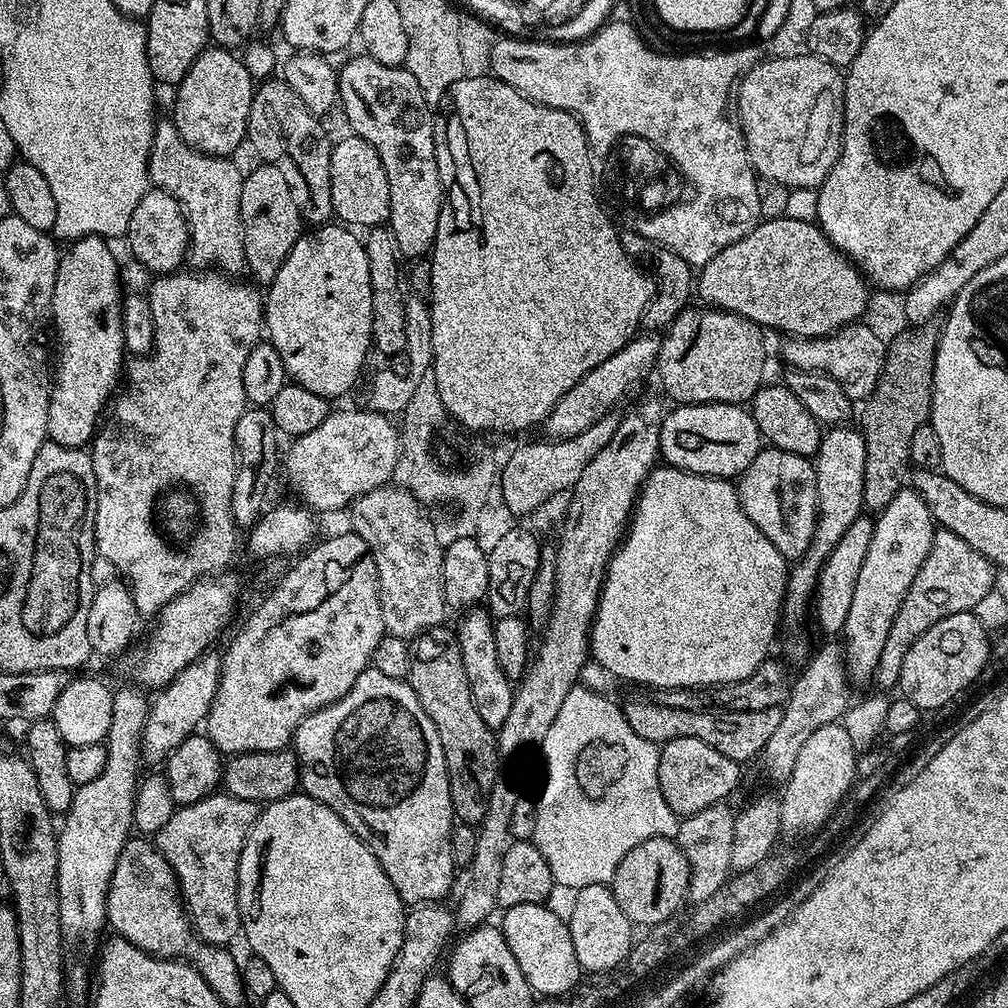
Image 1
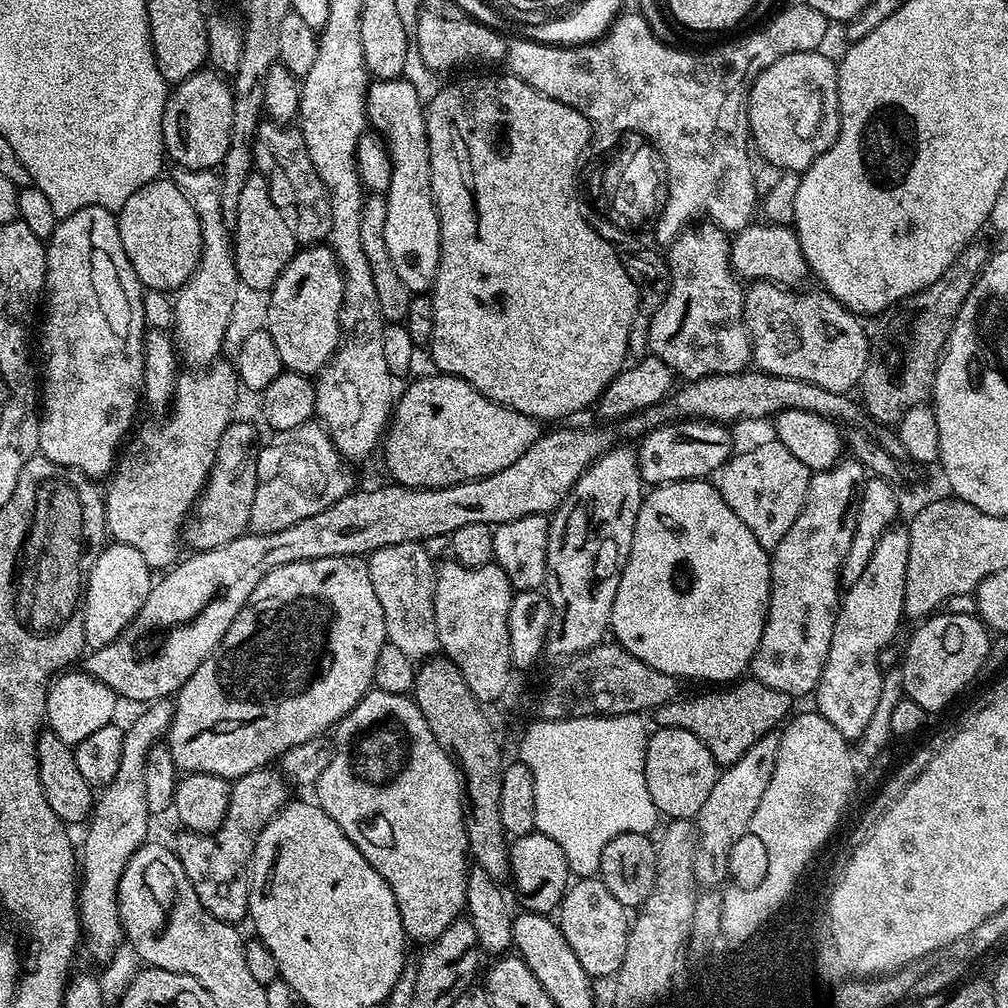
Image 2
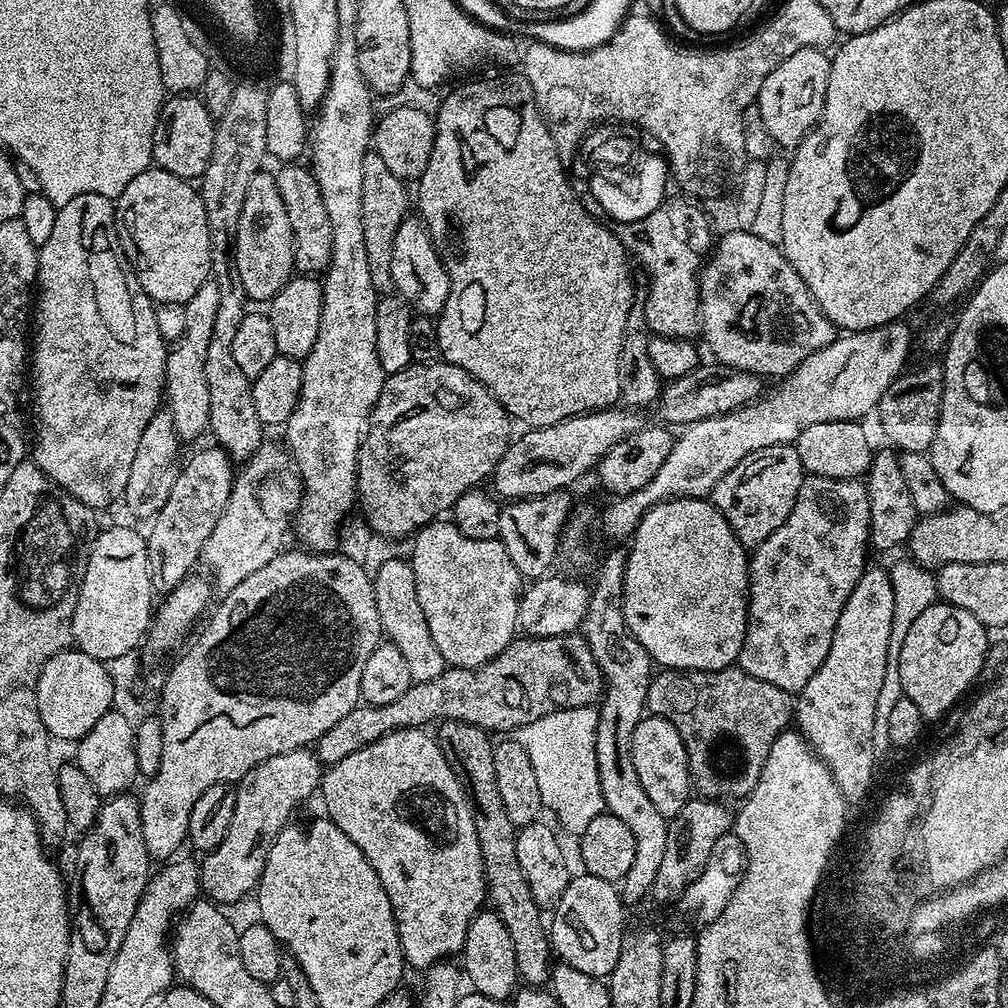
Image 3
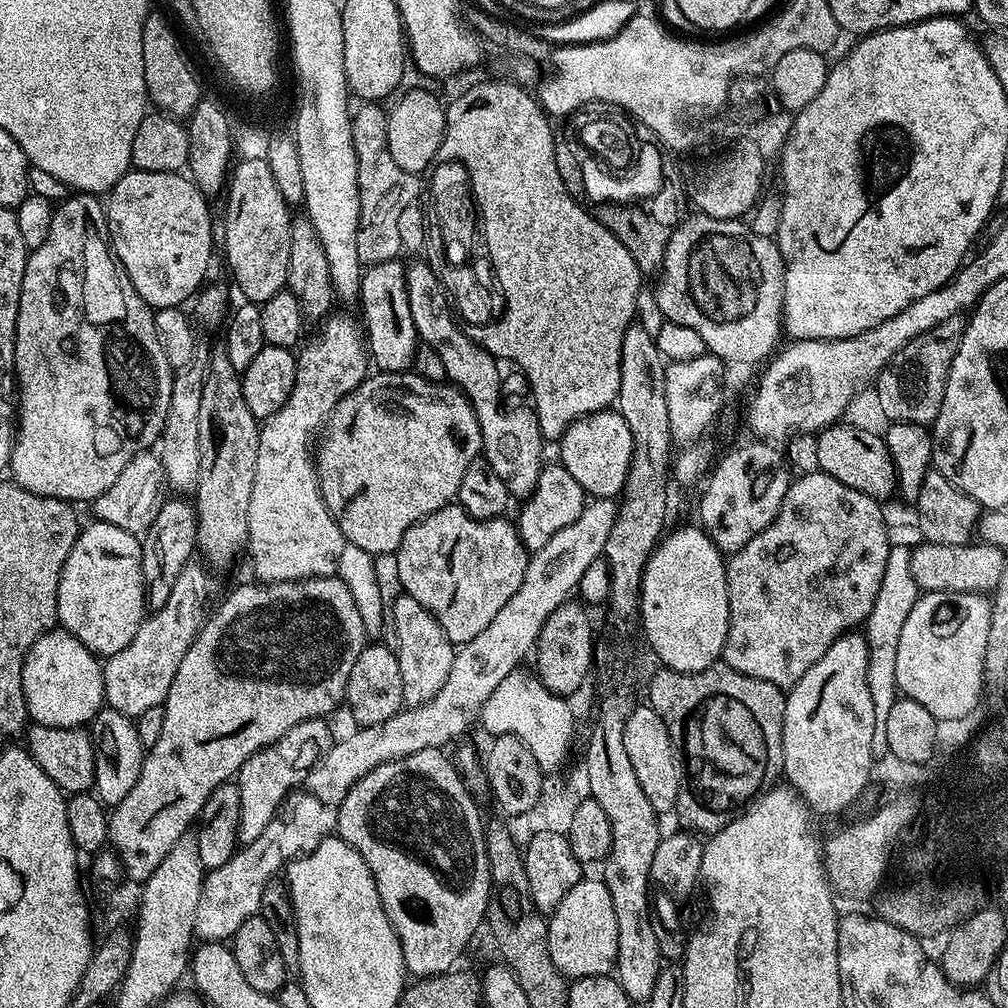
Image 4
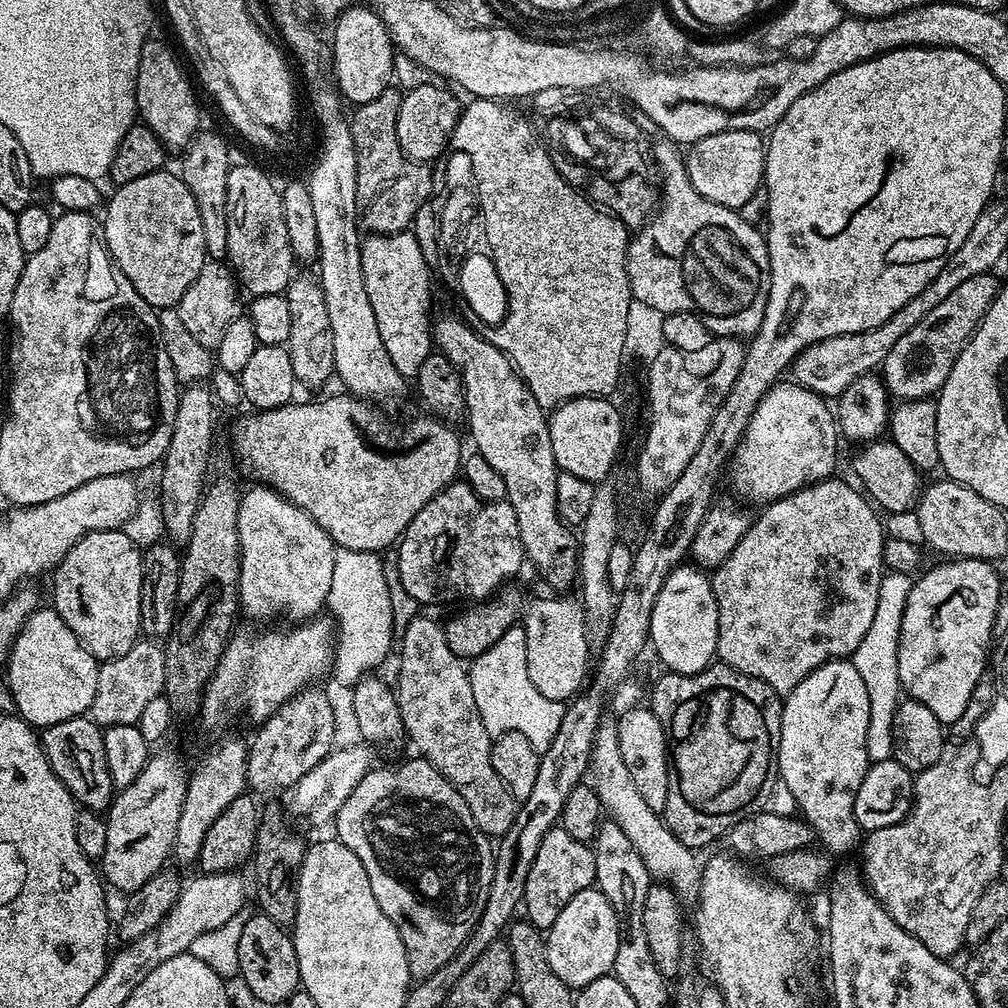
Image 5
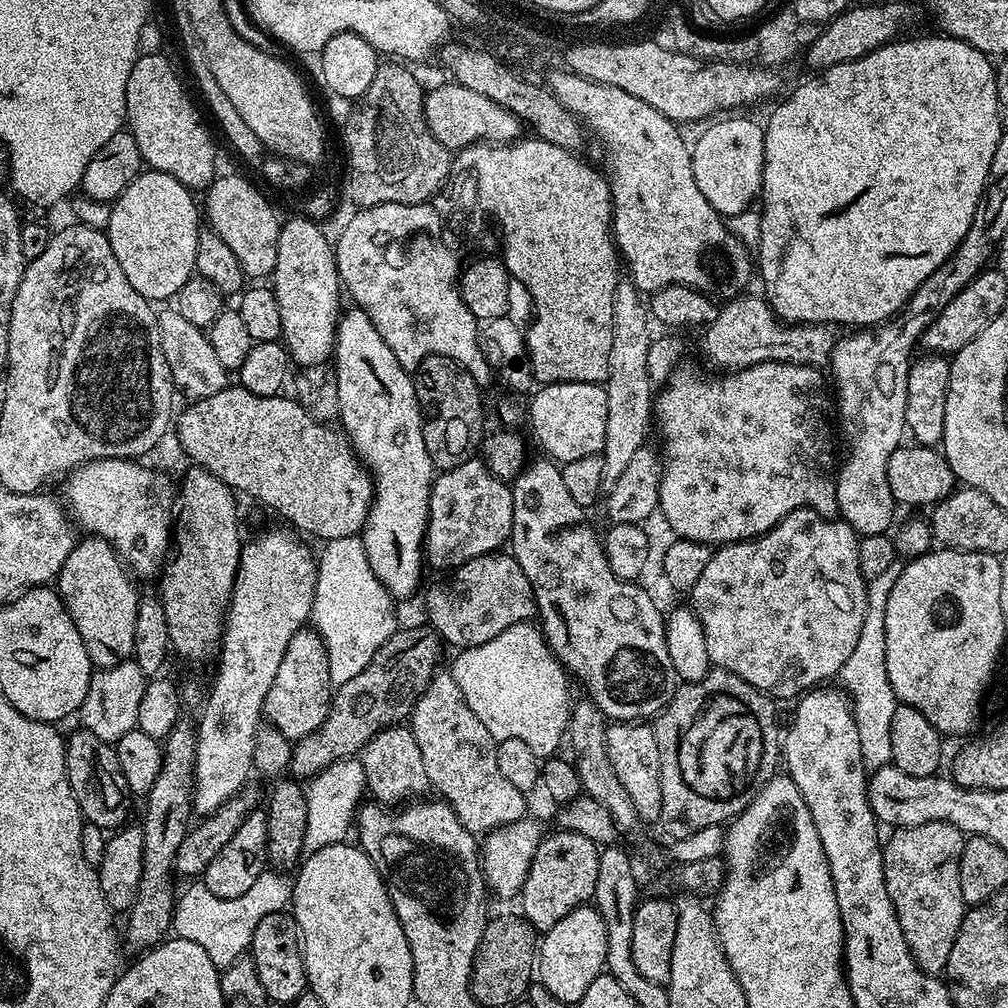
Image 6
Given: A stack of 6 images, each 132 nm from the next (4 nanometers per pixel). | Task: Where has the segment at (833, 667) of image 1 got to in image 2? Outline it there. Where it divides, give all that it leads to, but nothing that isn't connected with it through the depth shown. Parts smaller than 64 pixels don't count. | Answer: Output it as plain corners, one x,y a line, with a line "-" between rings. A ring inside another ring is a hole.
767,732
738,762
727,765
717,775
714,790
710,790
702,810
694,817
698,833
696,857
693,870
697,881
724,880
728,875
728,851
738,842
738,838
749,835
754,810
758,810
758,802
762,802
762,794
766,794
766,786
770,786
770,774
774,774
774,766
778,762
778,746
780,738
776,732

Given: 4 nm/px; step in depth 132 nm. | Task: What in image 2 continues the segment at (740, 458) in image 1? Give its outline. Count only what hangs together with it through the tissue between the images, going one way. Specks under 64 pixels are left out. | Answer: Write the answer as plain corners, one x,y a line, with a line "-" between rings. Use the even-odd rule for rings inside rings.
681,418
675,422
669,422
660,428
655,428
647,433
639,441
636,461
640,467
640,478
648,486
659,486
662,484
673,484
679,480
703,480
719,473
720,468
734,455
732,448
732,436
723,423
713,422
705,419

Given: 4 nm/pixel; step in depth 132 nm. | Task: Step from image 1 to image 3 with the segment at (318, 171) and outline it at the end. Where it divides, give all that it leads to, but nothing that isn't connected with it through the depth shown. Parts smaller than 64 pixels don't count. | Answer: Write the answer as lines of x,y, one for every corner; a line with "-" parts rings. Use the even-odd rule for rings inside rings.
300,162
285,163
277,167
280,169
275,169
274,175
278,182
278,194
282,194
286,215
290,217
295,271
300,274
323,274
328,271
330,254
334,250
334,230
330,230
330,214
326,214
326,202
316,177
302,165

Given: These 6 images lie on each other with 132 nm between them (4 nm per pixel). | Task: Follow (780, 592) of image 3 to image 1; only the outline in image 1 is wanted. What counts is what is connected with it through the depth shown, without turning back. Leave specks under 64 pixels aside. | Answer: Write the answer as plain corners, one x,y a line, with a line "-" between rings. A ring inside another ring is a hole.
832,426
821,435
820,445
814,457
816,466
816,529
814,538
806,550
806,554
791,565
788,573
788,585
784,591
784,611
782,613
783,631
788,631
788,648
792,652
800,652
804,648
804,636
800,631
804,623
809,623
810,609
814,604
818,574
834,546
838,546
838,538
850,530
854,518
862,514
864,508
864,475
866,474
866,442
860,431
852,426

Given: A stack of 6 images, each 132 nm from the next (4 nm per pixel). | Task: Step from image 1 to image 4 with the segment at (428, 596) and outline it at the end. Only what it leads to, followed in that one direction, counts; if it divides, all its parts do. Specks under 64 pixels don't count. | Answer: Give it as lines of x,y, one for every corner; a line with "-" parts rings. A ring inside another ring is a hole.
403,594
394,602
390,610
390,624
397,631
398,646
395,650
398,658
398,670
402,670
402,694
405,705
418,705
434,698
438,690
450,674
457,649
446,638
442,626
422,606
422,602
414,602
407,594

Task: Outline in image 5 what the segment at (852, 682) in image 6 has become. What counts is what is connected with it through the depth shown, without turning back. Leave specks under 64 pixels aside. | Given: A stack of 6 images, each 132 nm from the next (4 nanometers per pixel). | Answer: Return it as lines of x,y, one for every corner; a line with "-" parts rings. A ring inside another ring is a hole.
885,571
878,586
878,611
870,621
870,630
858,642
858,650
850,657
854,670
858,670
870,694
870,730
866,734
866,750
869,761
892,759
892,727
896,707
902,699
898,678
898,638
902,630
902,614
906,610
906,598
910,598
913,577
907,572

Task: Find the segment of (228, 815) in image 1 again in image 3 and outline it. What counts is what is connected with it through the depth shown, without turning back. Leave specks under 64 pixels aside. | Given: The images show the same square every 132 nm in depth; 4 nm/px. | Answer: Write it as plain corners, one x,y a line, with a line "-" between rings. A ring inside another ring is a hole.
311,747
295,748
286,754
266,758
254,766
235,785
236,805
234,818
230,818
230,830
213,852
199,861
200,886
203,895
217,905
236,904
243,896
251,897
260,883
270,846
283,828
289,827
296,807
303,800
317,795
322,779
320,757

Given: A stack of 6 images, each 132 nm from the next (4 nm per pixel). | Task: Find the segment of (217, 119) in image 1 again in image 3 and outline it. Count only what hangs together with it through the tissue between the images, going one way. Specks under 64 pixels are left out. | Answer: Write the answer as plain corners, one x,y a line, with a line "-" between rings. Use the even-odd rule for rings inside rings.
172,94
165,99
154,126
152,139
153,165
178,178
192,182
203,176
214,150
216,126
203,99
196,94

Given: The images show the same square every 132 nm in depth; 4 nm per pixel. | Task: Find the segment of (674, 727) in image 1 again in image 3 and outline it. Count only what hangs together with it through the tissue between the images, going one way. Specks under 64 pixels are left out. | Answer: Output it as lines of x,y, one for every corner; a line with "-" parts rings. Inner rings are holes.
738,666
723,668
717,672
693,672
691,670
660,670
655,673
648,687
647,711
653,716
661,716
670,722
674,722
674,726
678,730
678,734
682,734
685,743
694,745
694,788
703,799
719,800
721,802
729,802
728,800
743,801
744,797
749,796
754,790
754,786
758,782
758,778
764,769
766,758
770,754
770,746
774,746
774,742
793,723
794,720
794,696
793,693
786,690
778,690
778,686
770,686
770,682
762,682
762,678
754,678
750,674
746,674

